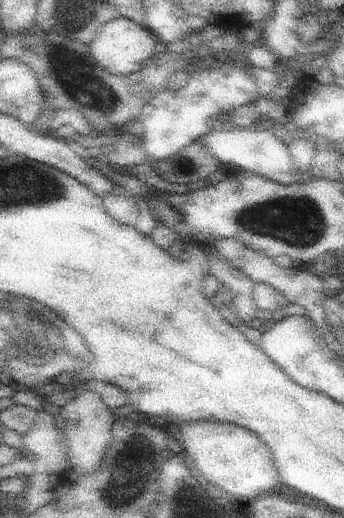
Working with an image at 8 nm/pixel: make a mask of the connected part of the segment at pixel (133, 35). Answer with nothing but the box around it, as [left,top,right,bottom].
[88,17,160,75]

